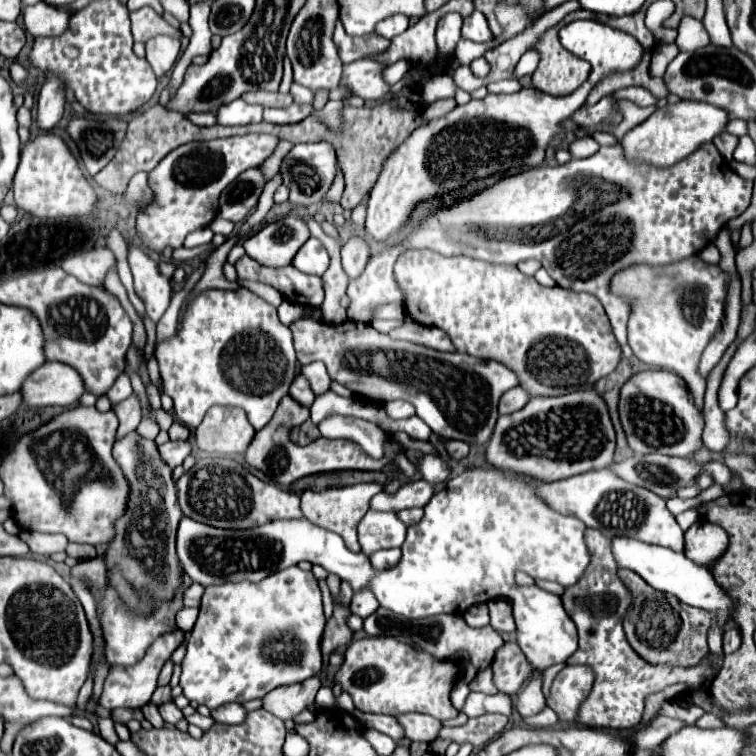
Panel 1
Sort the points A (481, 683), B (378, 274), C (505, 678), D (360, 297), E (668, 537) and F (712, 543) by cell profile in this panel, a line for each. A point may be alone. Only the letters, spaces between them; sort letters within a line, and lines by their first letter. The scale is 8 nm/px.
A
B D
C
E
F

